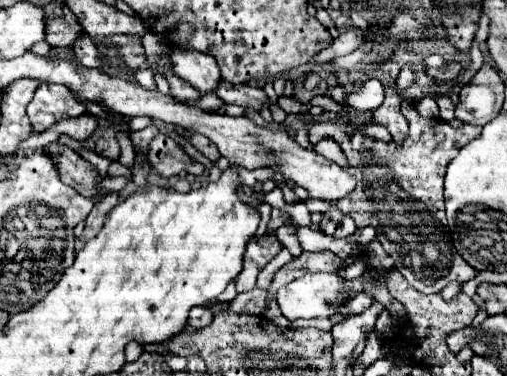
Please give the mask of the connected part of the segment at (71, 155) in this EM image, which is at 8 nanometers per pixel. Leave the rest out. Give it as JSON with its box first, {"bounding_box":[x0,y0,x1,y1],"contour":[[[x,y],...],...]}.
{"bounding_box":[49,143,111,203],"contour":[[[53,143],[53,145],[49,145],[49,149],[53,153],[53,159],[57,161],[63,183],[75,187],[79,191],[79,195],[99,203],[105,195],[111,193],[111,191],[103,189],[99,171],[87,159],[83,159],[79,153],[75,159],[75,151],[71,147]]]}

